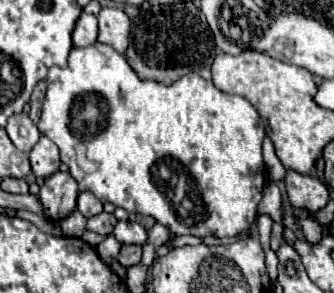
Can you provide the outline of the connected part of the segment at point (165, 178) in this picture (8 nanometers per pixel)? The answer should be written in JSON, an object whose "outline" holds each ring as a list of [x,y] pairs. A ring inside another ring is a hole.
{"outline":[[[95,42],[87,48],[73,48],[67,68],[53,66],[49,70],[39,132],[59,146],[61,162],[69,166],[71,174],[79,182],[79,190],[93,192],[101,202],[111,202],[127,212],[153,216],[155,222],[167,226],[173,236],[195,234],[227,238],[235,234],[251,234],[265,186],[265,164],[261,154],[261,142],[265,136],[263,120],[243,96],[223,94],[213,82],[203,80],[195,72],[189,72],[175,84],[165,86],[161,82],[139,80],[125,56],[117,54],[107,44]],[[83,94],[99,94],[109,108],[105,120],[101,120],[97,126],[99,130],[89,134],[89,138],[83,138],[87,158],[95,164],[93,172],[87,172],[79,166],[75,152],[79,134],[69,126],[73,102]]]}

